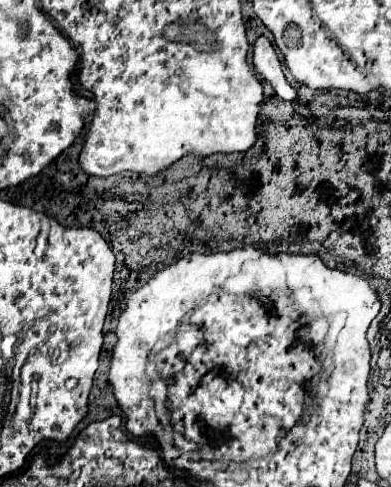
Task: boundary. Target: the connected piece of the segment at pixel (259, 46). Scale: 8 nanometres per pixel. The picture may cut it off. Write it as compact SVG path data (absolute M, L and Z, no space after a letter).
M259 35L257 41L253 43L253 65L257 69L257 73L269 81L275 89L275 93L285 99L285 101L291 101L297 97L297 91L289 85L289 81L285 79L285 73L283 73L283 63L279 61L271 41L265 37L265 35Z

